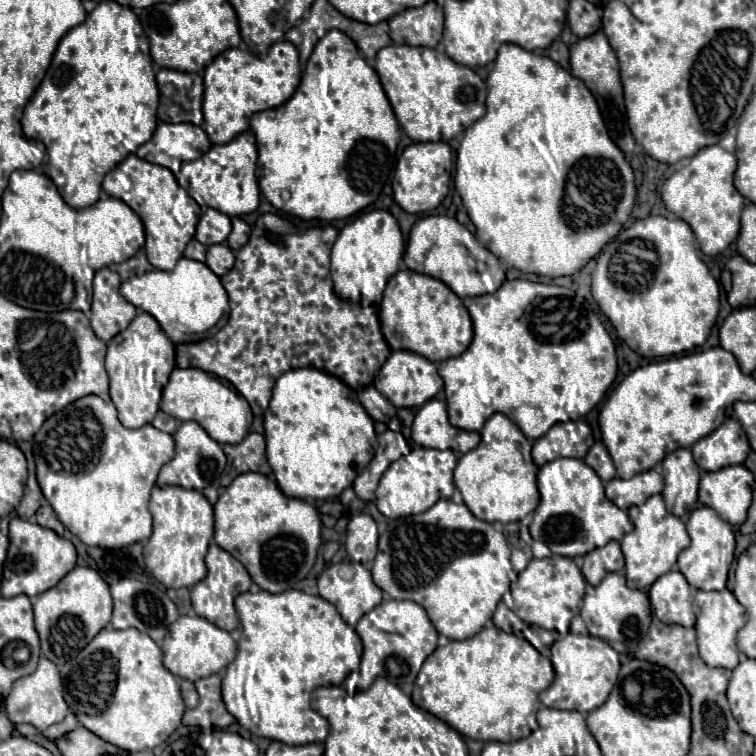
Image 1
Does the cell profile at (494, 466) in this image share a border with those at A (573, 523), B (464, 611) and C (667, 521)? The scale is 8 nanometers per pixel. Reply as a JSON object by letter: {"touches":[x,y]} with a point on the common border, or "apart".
{"A":{"touches":[538,489]},"B":{"touches":[477,516]},"C":"apart"}

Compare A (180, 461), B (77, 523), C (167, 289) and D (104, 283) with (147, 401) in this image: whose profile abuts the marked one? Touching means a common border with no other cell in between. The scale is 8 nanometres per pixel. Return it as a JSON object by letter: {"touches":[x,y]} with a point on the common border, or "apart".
{"A":"apart","B":{"touches":[122,423]},"C":{"touches":[159,325]},"D":{"touches":[123,329]}}

